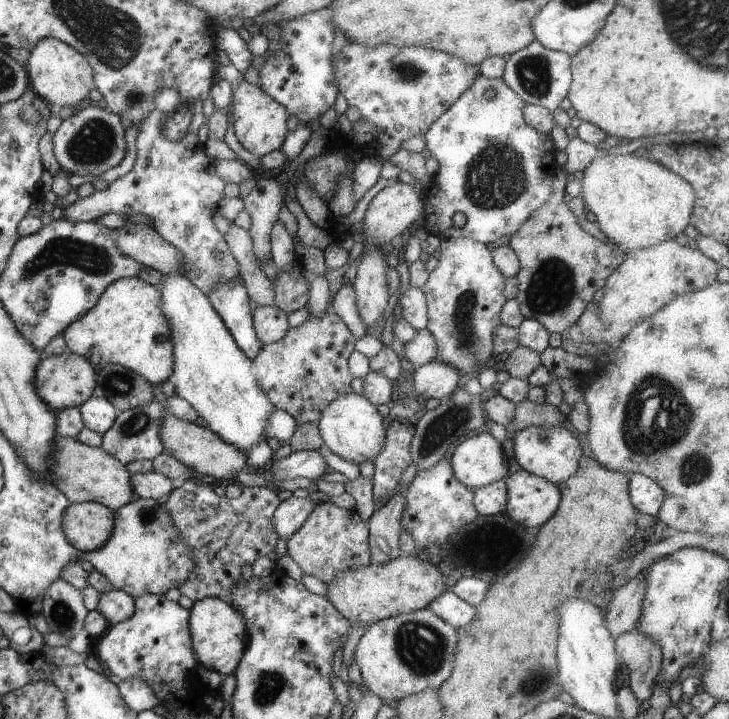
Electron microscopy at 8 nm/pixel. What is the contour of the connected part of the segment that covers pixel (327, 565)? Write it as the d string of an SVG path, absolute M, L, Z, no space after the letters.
M332 502L320 503L302 527L287 540L287 558L293 560L303 574L316 577L329 584L338 572L358 570L371 564L368 523L363 522L356 511L342 510Z

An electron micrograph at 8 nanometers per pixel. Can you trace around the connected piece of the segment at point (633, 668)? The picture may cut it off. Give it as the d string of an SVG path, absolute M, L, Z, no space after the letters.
M638 630L616 636L616 656L624 665L625 679L632 694L648 703L653 696L655 679L662 671L662 652L652 638Z

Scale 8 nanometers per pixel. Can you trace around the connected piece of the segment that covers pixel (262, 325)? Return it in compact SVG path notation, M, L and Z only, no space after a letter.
M275 305L257 307L253 313L256 336L263 345L282 340L290 330L288 314Z

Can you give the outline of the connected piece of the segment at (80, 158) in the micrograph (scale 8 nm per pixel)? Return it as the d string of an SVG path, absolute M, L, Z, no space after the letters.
M87 103L62 120L53 134L53 152L61 170L68 175L100 176L118 166L126 156L126 125L120 116Z

